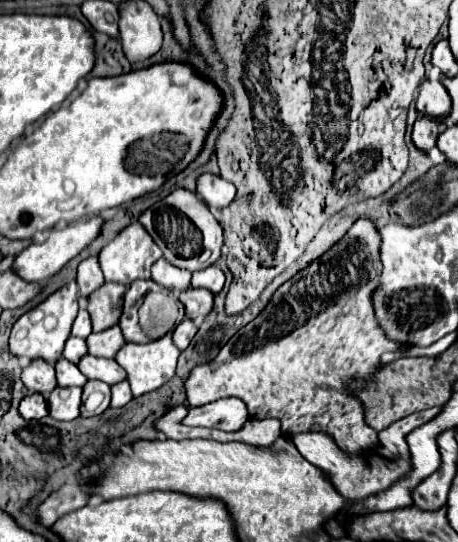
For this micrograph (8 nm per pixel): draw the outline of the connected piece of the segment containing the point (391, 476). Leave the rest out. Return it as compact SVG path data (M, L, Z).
M428 408L428 410L422 410L422 412L414 412L402 420L398 420L396 424L390 424L386 430L382 430L378 434L378 446L374 450L368 450L368 452L362 452L362 454L354 454L352 458L346 456L346 452L342 452L336 444L334 444L334 438L332 436L326 436L326 432L302 432L298 436L292 438L292 442L296 444L298 452L310 462L310 464L316 464L318 468L322 468L332 484L338 488L338 492L352 500L352 502L358 502L358 500L364 500L376 492L382 492L382 490L388 490L394 482L398 482L400 478L404 478L410 468L412 468L412 460L410 460L410 450L408 450L408 444L406 444L406 436L414 430L414 428L420 428L422 424L430 422L434 416L438 416L442 408Z

